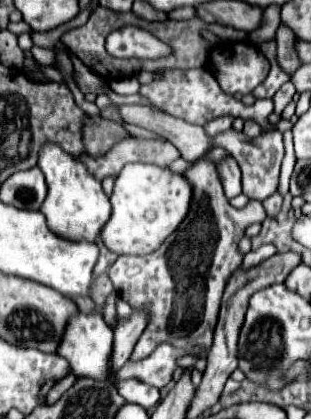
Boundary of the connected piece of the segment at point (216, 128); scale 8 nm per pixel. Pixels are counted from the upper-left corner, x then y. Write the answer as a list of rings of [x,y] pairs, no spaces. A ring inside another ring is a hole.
[[[231,115],[217,117],[217,119],[213,119],[213,121],[209,121],[209,123],[205,125],[205,131],[207,131],[209,135],[217,135],[217,133],[221,133],[221,131],[225,131],[225,129],[231,129],[233,121],[235,121],[235,117],[231,117]]]

